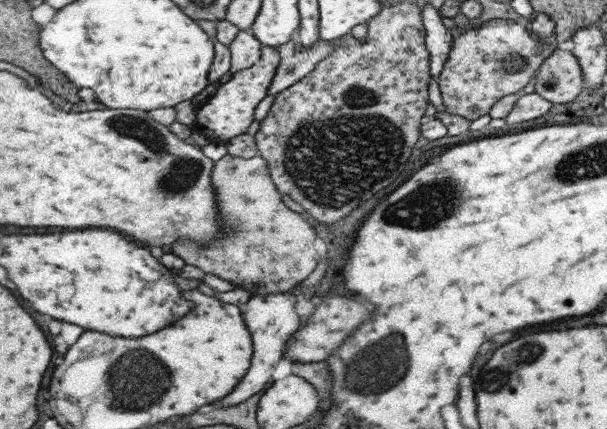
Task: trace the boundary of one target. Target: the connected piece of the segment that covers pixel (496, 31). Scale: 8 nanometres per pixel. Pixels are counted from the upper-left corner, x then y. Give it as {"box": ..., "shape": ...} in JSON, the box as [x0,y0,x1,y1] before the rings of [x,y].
{"box":[437,19,555,121],"shape":[[[492,19],[483,23],[478,29],[463,32],[454,41],[449,60],[437,81],[446,112],[466,117],[469,121],[489,115],[497,101],[503,99],[505,95],[516,94],[521,87],[527,85],[527,81],[533,77],[539,63],[543,63],[544,59],[553,53],[554,43],[555,41],[551,37],[549,39],[539,38],[535,35],[529,37],[527,29],[525,31],[521,25],[504,19]]]}

